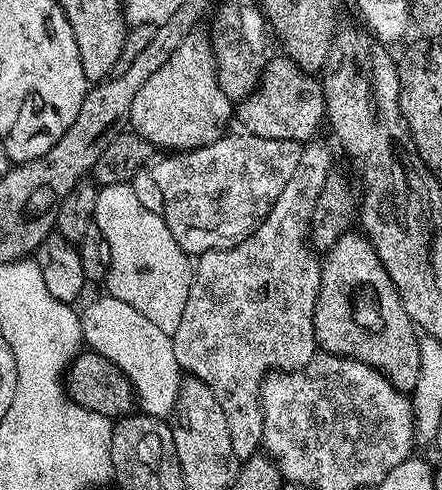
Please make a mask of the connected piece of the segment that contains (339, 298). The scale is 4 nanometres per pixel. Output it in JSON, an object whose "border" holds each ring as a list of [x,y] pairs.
{"border":[[[345,233],[323,256],[320,268],[320,292],[314,305],[314,337],[319,350],[329,355],[345,355],[358,359],[383,372],[400,391],[410,393],[416,388],[420,372],[420,344],[418,328],[406,313],[400,293],[378,253],[372,239],[363,233]]]}

